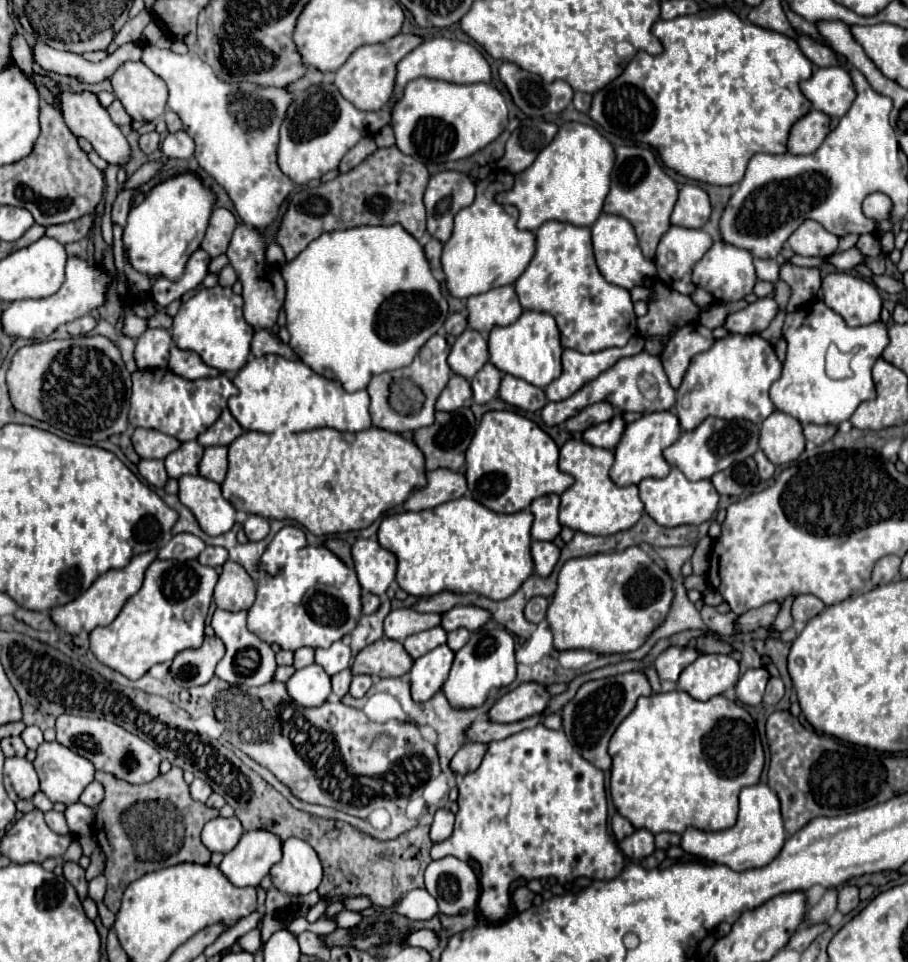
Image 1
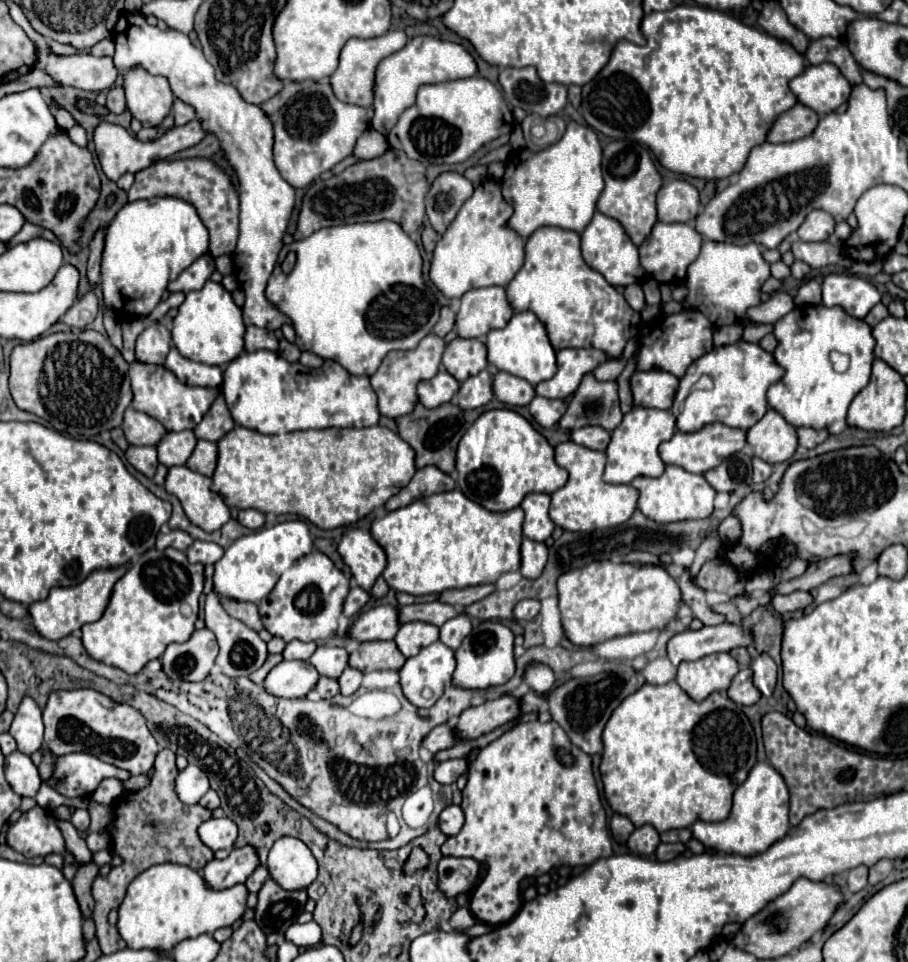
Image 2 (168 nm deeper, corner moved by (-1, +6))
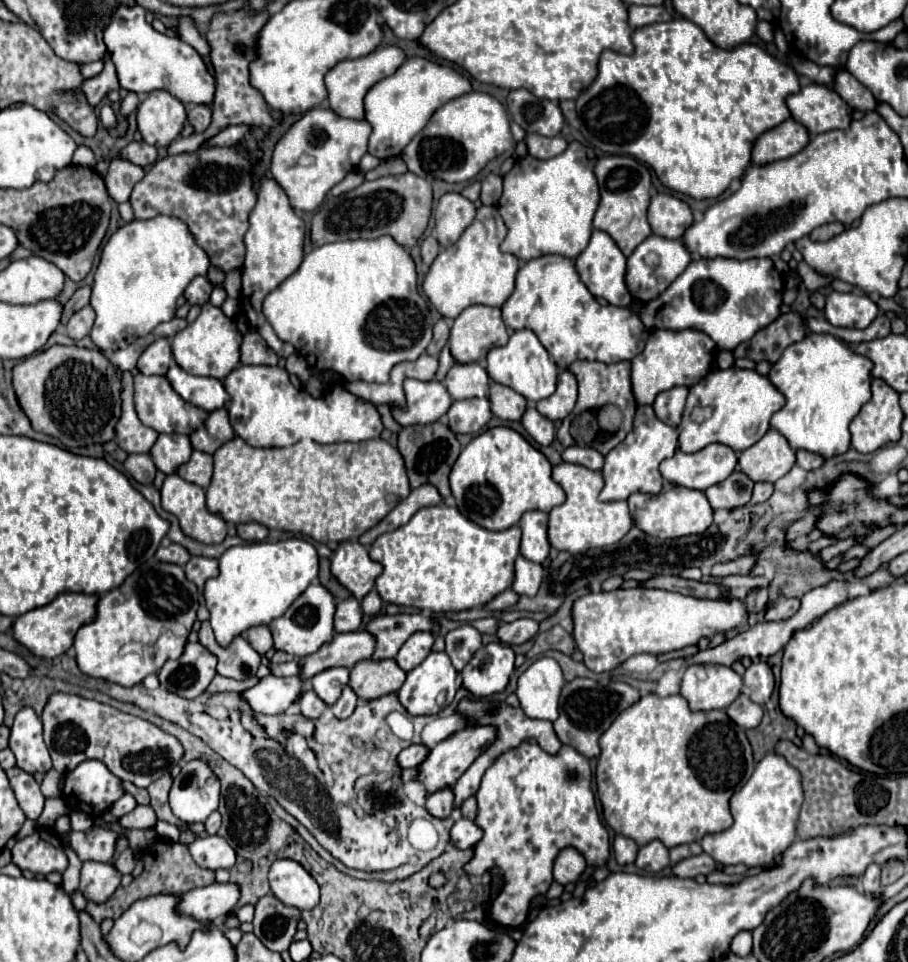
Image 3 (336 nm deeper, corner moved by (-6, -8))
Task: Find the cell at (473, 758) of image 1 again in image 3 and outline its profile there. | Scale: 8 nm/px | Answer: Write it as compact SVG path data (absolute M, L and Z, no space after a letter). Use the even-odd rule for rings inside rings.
M445 786L445 790L437 790L437 794L429 794L425 808L429 810L429 814L433 814L437 818L451 816L451 810L453 810L453 788Z

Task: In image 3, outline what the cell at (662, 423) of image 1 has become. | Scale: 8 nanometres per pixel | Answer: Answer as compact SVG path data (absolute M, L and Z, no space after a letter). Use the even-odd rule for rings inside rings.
M637 406L633 430L627 434L627 438L617 444L607 456L605 464L601 468L605 486L599 494L603 502L609 500L627 500L635 492L645 494L659 494L663 486L663 478L659 474L659 464L665 458L671 458L677 450L677 430L665 422L661 422L651 406Z

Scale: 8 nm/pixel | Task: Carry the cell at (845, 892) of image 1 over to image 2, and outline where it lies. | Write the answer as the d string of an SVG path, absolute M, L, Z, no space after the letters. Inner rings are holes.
M856 866L848 872L848 890L858 892L868 884L868 866Z

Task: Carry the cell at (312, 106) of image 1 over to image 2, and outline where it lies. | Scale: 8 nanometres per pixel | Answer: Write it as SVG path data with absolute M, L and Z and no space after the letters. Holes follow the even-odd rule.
M306 82L274 116L274 162L292 188L308 188L322 172L332 170L352 154L358 136L368 130L372 108L336 100L330 84Z

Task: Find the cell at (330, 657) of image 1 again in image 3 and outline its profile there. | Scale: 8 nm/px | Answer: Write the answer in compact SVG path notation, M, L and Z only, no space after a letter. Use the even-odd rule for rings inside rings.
M327 668L327 670L323 670L311 678L313 690L329 706L337 702L343 686L347 686L347 684L349 684L349 670L347 668Z

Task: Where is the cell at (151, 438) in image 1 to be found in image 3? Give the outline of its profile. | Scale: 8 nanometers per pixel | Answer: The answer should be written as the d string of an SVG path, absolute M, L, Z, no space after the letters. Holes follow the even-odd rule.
M123 372L123 414L121 420L117 422L117 444L129 452L129 454L149 454L153 444L157 442L157 432L153 428L147 428L141 424L141 420L135 414L133 408L133 376L131 372Z

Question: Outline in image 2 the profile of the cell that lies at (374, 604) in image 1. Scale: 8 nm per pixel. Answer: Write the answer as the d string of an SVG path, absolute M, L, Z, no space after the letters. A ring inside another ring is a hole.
M360 586L350 588L350 592L348 592L346 600L344 600L344 608L342 608L344 616L348 616L348 618L356 616L356 614L362 610L362 606L364 606L368 600L370 600L370 594L368 594L366 590L362 590Z

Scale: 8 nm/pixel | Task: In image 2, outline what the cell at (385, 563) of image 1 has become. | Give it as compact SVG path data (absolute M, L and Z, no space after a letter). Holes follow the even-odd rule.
M362 528L348 530L342 536L338 544L338 554L342 556L344 564L350 568L358 586L364 590L372 588L372 584L382 574L386 564L384 550L372 540L370 532Z

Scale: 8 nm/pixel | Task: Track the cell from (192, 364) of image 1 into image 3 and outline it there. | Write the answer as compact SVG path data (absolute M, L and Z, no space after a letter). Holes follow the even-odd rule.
M175 362L167 372L167 380L171 382L175 392L183 400L187 400L187 402L191 402L191 404L195 404L195 406L199 406L199 408L203 408L207 412L223 408L229 402L229 394L225 392L221 380L193 376L193 374L185 372Z

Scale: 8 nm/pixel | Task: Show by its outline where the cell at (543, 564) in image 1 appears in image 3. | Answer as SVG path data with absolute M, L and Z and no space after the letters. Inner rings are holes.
M517 556L515 560L515 580L513 580L513 590L523 596L533 596L537 594L543 578L543 566L537 562L531 562L523 556Z

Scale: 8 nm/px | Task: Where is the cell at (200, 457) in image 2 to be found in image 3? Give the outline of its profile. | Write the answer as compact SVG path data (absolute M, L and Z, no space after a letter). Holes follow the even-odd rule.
M193 452L191 460L187 464L183 464L177 474L187 482L207 488L211 482L211 476L213 476L213 456L205 454L205 452Z

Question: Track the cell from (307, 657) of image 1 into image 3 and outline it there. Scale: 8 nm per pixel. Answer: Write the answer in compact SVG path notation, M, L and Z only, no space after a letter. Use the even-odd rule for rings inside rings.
M297 660L285 664L269 664L269 666L271 666L271 674L275 676L295 676L297 672L301 672L301 664Z

